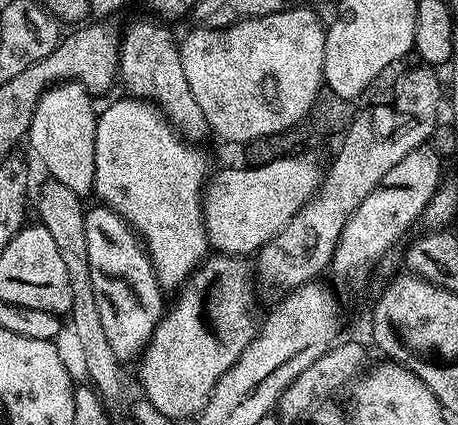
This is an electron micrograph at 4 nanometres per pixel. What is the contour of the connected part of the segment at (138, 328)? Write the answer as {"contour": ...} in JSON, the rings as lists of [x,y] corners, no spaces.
{"contour":[[[96,205],[86,214],[86,253],[90,253],[90,281],[94,285],[106,341],[110,341],[114,357],[121,361],[139,360],[166,310],[165,292],[156,279],[152,260],[131,225],[103,205]]]}

